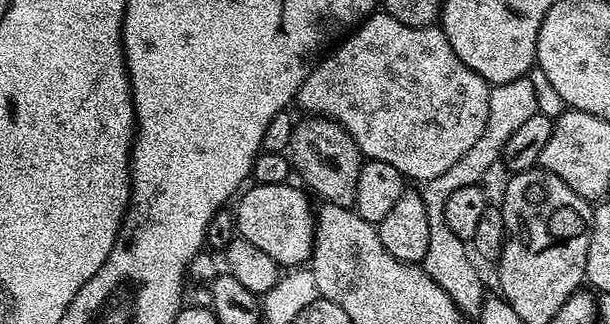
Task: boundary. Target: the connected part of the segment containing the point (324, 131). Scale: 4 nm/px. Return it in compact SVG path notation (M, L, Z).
M324 116L299 119L294 126L292 142L288 149L290 162L295 173L302 175L301 183L319 201L335 204L341 208L353 208L356 198L356 181L364 163L356 142L335 120Z

